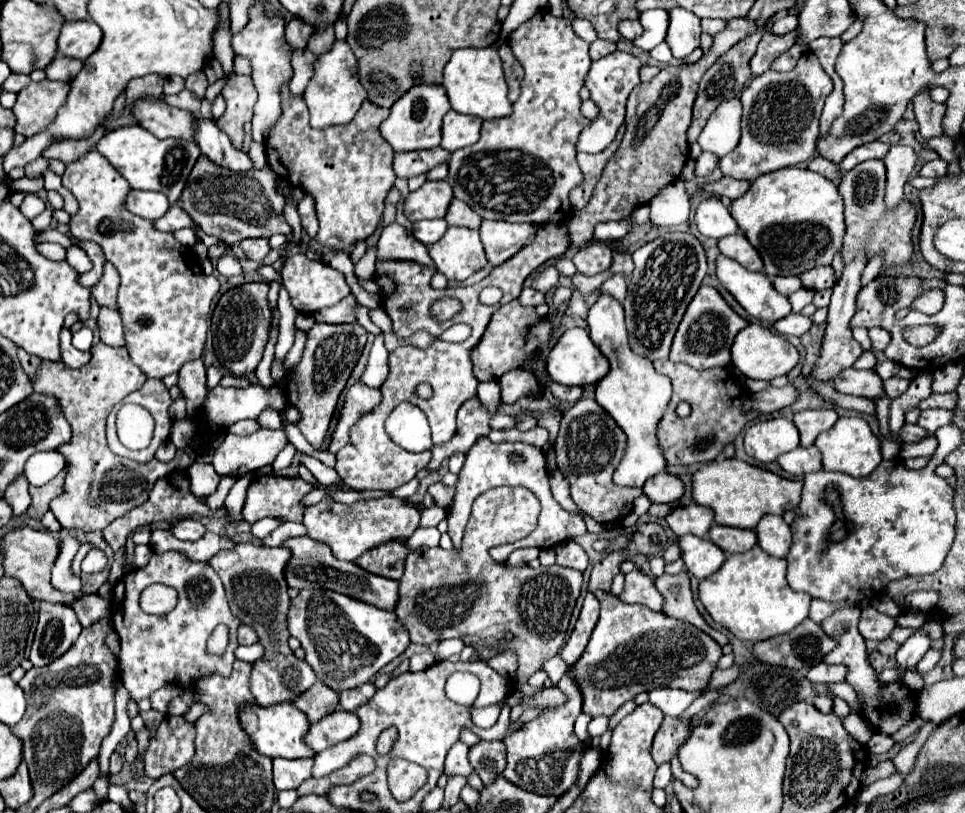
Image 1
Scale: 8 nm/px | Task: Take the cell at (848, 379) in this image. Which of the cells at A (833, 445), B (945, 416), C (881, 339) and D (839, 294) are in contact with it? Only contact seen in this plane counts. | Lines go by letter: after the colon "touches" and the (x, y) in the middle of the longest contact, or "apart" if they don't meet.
A: apart
B: apart
C: apart
D: touches (843, 370)

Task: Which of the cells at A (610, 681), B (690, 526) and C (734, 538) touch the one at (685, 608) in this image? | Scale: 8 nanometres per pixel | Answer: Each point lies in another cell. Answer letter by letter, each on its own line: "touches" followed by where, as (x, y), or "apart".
A: touches (693, 626)
B: apart
C: apart

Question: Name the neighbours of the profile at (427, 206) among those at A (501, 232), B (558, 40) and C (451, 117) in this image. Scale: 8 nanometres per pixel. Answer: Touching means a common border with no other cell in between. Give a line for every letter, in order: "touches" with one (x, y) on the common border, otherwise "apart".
A: apart
B: touches (450, 187)
C: apart

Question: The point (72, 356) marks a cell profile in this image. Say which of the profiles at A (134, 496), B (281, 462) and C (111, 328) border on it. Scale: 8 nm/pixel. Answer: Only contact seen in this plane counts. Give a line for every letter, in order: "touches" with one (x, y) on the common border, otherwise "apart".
A: touches (77, 367)
B: apart
C: apart

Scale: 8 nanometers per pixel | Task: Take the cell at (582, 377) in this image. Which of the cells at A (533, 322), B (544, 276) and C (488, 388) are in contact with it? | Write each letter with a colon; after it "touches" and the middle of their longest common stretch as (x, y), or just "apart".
A: touches (558, 382)
B: apart
C: apart

